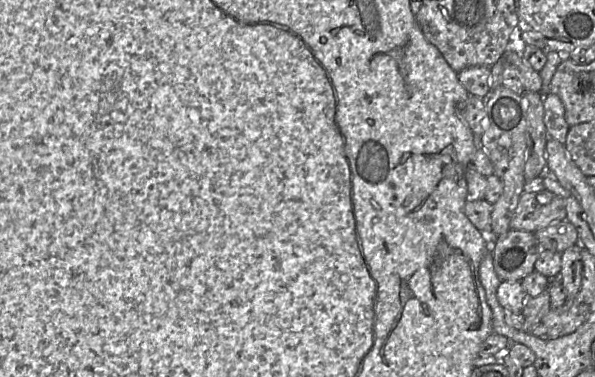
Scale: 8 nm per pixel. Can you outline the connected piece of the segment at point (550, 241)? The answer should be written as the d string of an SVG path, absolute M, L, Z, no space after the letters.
M566 219L552 222L534 232L534 235L543 249L560 253L579 243L575 227Z

